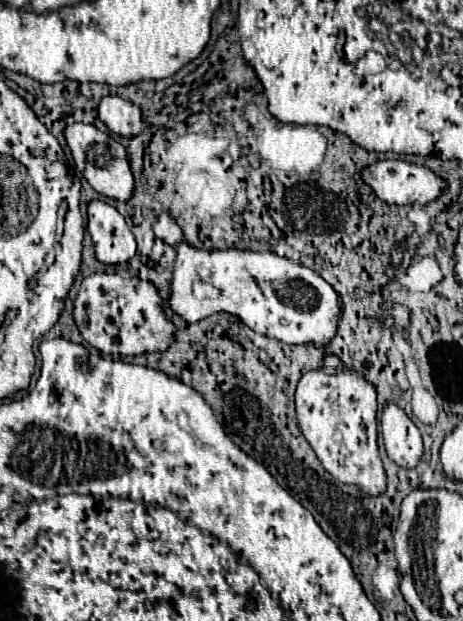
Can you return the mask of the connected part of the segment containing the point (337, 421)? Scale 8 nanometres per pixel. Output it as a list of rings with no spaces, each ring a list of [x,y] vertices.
[[[327,355],[323,361],[323,369],[309,371],[301,377],[295,393],[297,405],[297,421],[311,449],[323,463],[323,467],[341,483],[351,483],[363,487],[369,495],[379,495],[385,491],[385,471],[377,451],[377,399],[375,387],[367,383],[363,377],[357,377],[355,371],[343,371],[341,361],[335,355]]]

